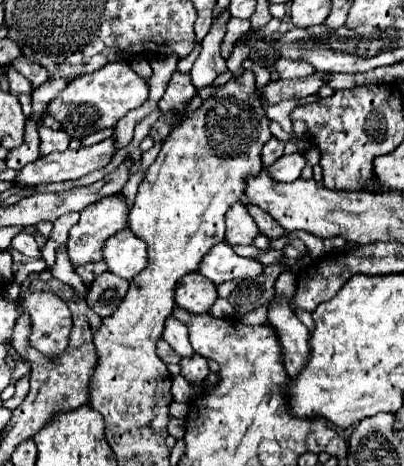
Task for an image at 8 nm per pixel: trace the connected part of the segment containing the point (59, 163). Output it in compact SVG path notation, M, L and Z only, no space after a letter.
M108 137L92 147L66 149L62 153L50 153L38 157L34 163L28 163L16 175L16 183L42 185L42 183L60 183L80 179L92 171L104 169L116 155L116 137Z

